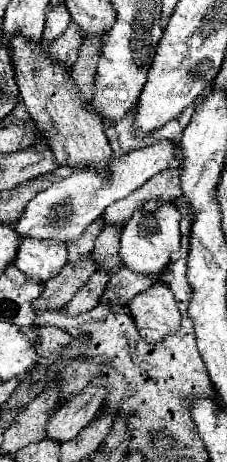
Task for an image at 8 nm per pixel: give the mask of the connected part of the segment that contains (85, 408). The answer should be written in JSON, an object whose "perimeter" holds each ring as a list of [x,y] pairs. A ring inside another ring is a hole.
{"perimeter":[[[95,381],[89,383],[81,395],[75,395],[71,401],[57,407],[49,421],[49,431],[53,439],[59,439],[59,443],[73,439],[83,427],[87,427],[103,407],[107,389],[97,385]]]}

